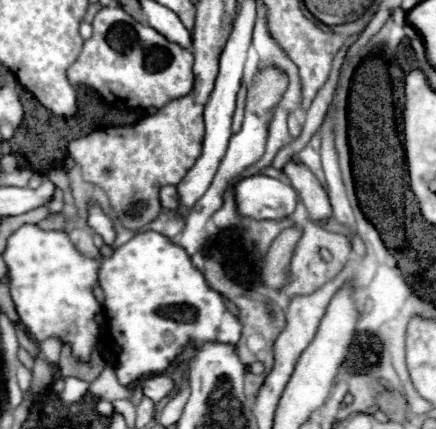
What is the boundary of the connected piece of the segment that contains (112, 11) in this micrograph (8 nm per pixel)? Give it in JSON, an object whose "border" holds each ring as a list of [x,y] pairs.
{"border":[[[120,6],[102,8],[94,16],[92,28],[94,28],[92,38],[88,38],[84,42],[78,60],[66,72],[68,82],[74,88],[78,88],[78,86],[92,88],[106,102],[110,102],[110,104],[114,104],[118,108],[150,108],[150,106],[152,108],[162,108],[166,102],[170,102],[174,98],[182,98],[192,90],[192,82],[194,82],[194,72],[192,72],[194,56],[192,56],[192,52],[180,48],[178,44],[174,44],[170,40],[166,40],[154,28],[138,24]]]}

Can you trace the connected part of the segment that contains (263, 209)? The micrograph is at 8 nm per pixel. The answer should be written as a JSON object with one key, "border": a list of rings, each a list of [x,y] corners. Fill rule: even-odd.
{"border":[[[250,176],[234,186],[236,210],[244,218],[282,220],[296,208],[296,190],[270,176]]]}

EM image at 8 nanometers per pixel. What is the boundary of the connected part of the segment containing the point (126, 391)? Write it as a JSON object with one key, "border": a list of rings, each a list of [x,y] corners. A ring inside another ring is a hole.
{"border":[[[106,366],[102,370],[102,374],[90,384],[88,392],[100,400],[108,400],[108,402],[114,402],[118,398],[128,398],[130,396],[130,388],[122,386],[114,374],[114,368]]]}

